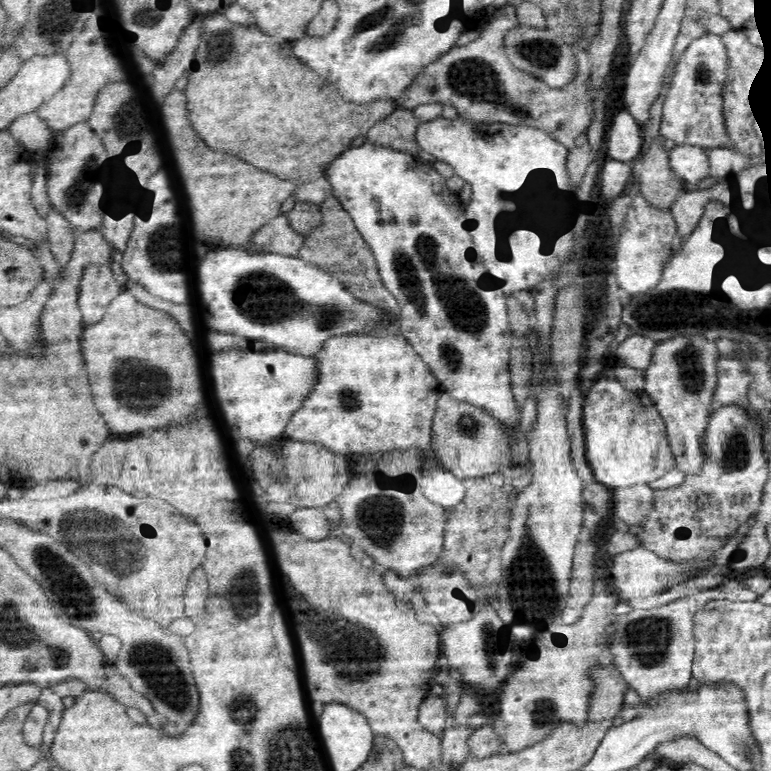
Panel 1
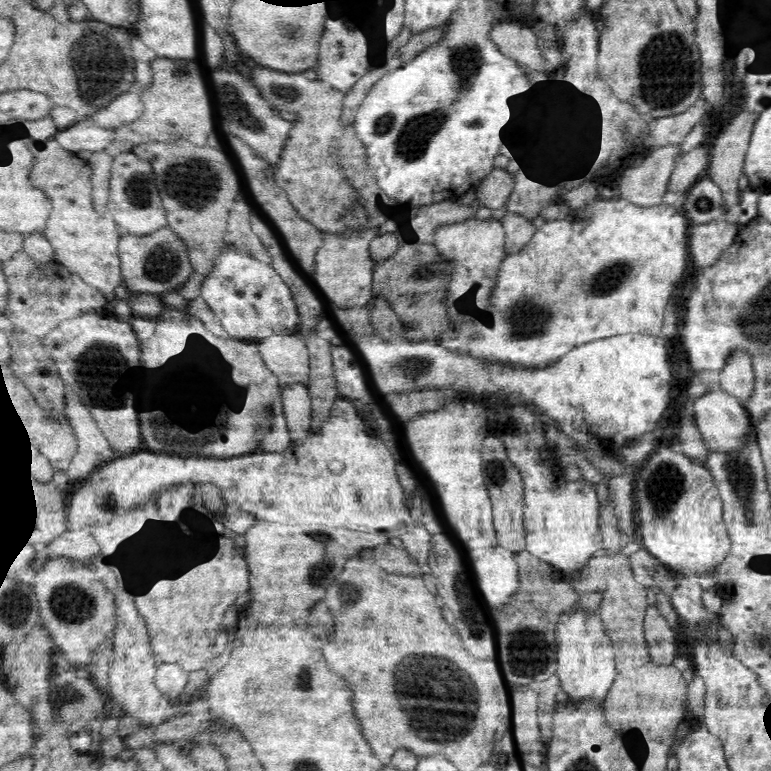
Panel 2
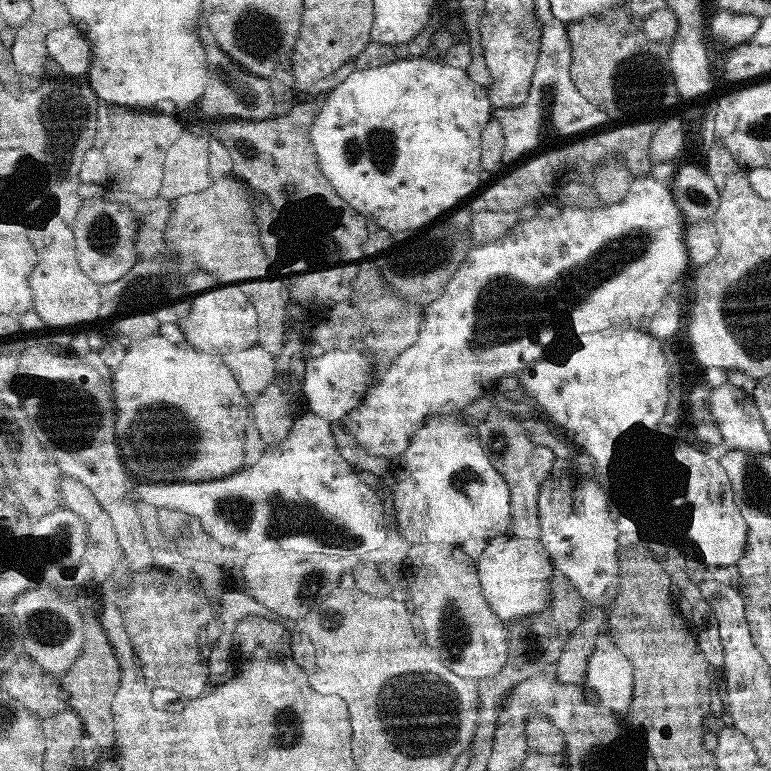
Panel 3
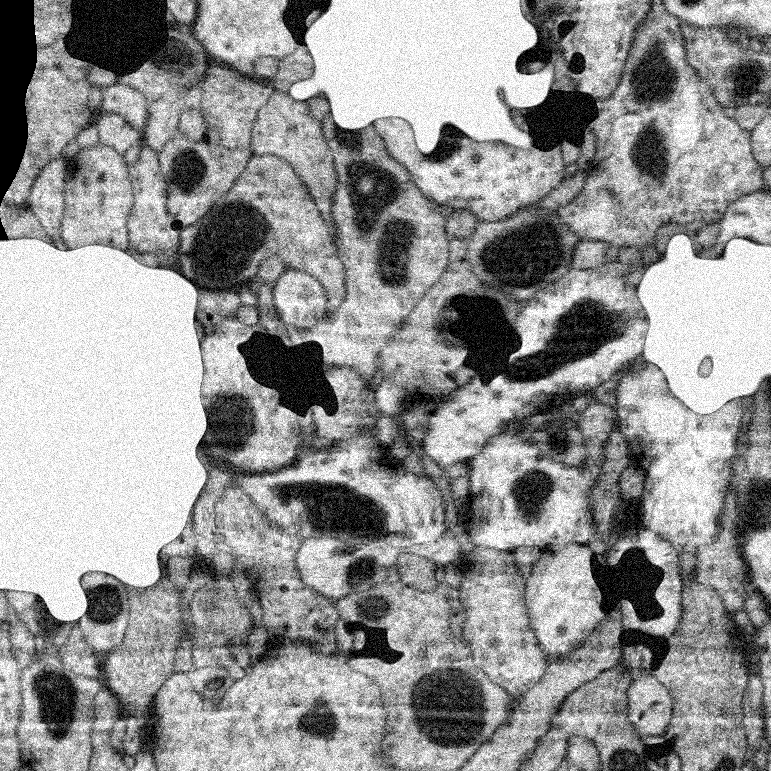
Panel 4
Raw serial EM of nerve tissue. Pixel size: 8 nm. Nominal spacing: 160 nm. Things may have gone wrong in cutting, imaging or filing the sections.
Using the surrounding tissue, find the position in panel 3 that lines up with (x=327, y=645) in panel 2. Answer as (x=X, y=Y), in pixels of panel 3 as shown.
(x=305, y=673)

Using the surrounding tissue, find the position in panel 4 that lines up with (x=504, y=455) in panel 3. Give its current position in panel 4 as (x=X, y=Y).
(x=566, y=459)

